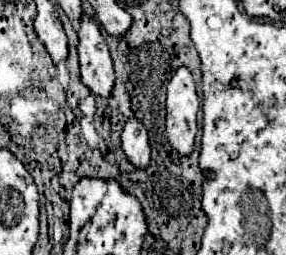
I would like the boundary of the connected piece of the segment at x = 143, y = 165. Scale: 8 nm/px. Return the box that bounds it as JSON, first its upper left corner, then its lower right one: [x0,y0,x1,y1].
[121,118,149,170]

